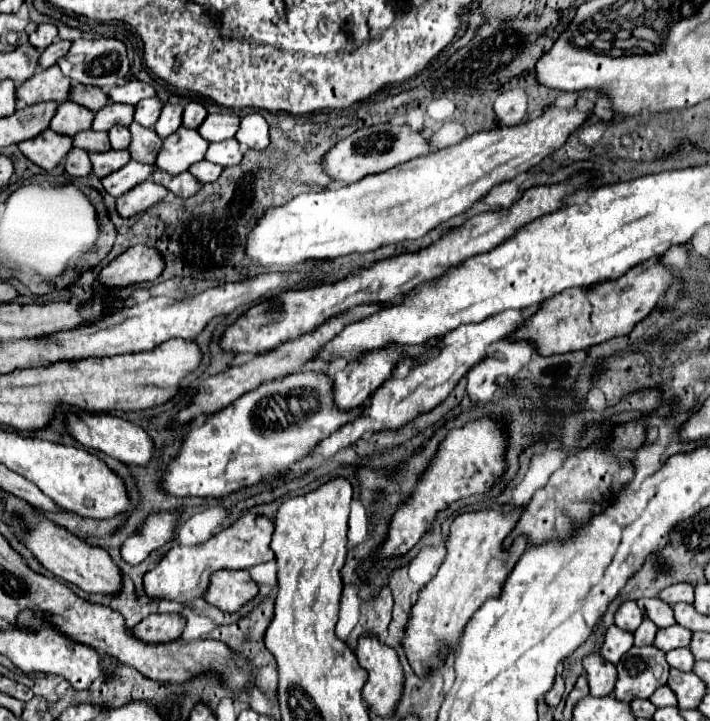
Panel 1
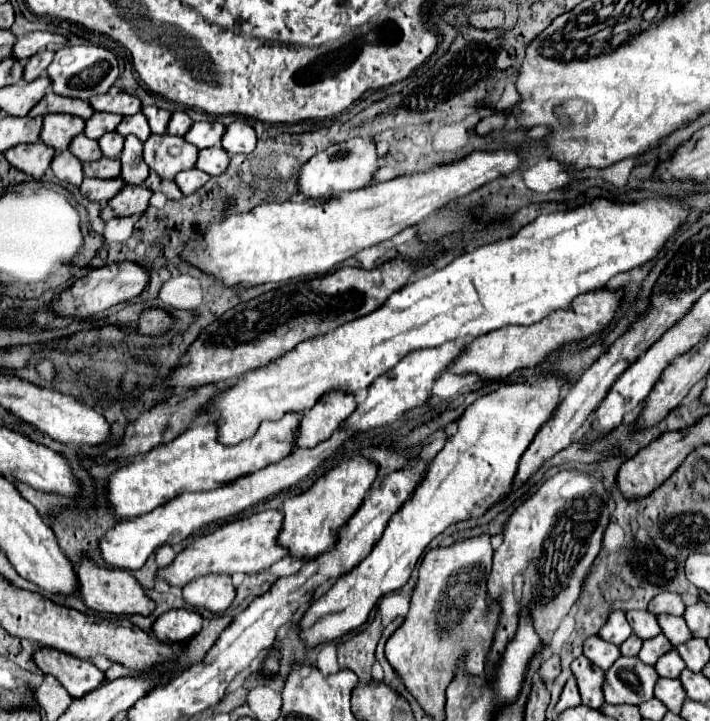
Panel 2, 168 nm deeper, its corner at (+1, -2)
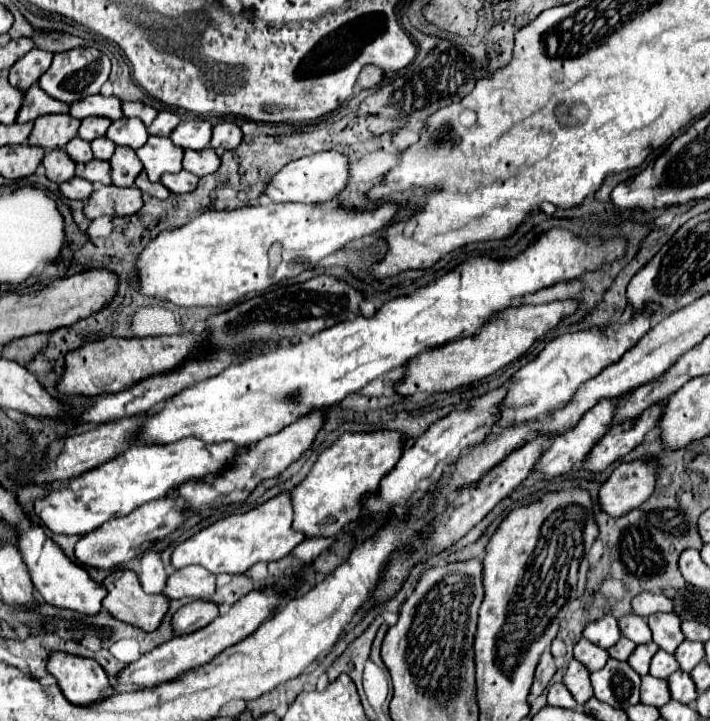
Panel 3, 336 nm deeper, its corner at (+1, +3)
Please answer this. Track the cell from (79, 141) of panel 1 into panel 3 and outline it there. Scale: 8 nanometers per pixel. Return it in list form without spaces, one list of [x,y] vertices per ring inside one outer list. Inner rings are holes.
[[[79,136],[73,138],[67,146],[65,146],[67,154],[75,160],[75,162],[89,162],[93,160],[93,150],[91,150],[91,142],[81,140]]]

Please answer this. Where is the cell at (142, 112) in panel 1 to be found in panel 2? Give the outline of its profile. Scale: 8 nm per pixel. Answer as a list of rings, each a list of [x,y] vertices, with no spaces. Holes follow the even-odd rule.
[[[137,113],[133,117],[123,117],[123,121],[117,125],[117,133],[121,133],[121,137],[135,135],[135,137],[139,137],[139,141],[145,141],[151,135],[149,125],[147,125],[145,117],[141,117],[141,113]]]

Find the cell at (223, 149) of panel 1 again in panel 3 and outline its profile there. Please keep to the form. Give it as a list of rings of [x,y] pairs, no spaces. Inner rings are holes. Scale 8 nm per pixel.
[[[203,148],[203,150],[185,150],[183,158],[183,168],[193,172],[195,176],[205,176],[215,172],[221,166],[221,158],[213,148]]]

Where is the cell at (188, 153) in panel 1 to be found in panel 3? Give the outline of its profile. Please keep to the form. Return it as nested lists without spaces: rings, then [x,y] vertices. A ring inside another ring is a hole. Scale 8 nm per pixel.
[[[149,136],[147,144],[137,150],[139,160],[145,166],[145,172],[151,182],[157,182],[165,172],[181,172],[183,166],[183,148],[173,144],[165,136]]]

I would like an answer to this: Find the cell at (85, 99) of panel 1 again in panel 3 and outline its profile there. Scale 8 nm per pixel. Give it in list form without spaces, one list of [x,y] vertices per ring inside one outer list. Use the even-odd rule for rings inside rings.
[[[33,84],[25,92],[25,100],[17,114],[17,122],[29,122],[29,120],[35,120],[45,114],[67,114],[67,112],[69,112],[69,104],[65,104],[57,98],[51,98],[49,94],[45,94],[39,88],[39,84]]]

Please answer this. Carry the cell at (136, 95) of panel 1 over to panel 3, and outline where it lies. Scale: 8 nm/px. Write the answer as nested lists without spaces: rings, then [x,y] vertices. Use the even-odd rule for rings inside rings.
[[[95,94],[95,96],[87,96],[85,100],[79,100],[71,106],[69,114],[79,114],[75,118],[83,120],[87,116],[105,116],[105,118],[111,118],[111,120],[119,120],[123,118],[123,102],[117,98],[117,96],[101,96],[101,94]]]

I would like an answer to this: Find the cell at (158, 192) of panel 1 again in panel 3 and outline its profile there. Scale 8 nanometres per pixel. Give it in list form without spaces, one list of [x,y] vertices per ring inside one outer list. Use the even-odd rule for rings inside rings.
[[[109,184],[93,192],[89,202],[85,204],[85,216],[89,220],[99,216],[121,218],[139,212],[141,206],[143,206],[143,192],[137,186],[119,188],[115,184]]]

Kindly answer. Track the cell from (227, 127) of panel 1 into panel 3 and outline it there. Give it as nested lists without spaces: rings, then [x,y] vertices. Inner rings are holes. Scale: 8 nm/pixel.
[[[195,118],[181,122],[173,132],[171,140],[181,146],[181,148],[191,148],[191,150],[201,150],[211,146],[211,134],[213,134],[213,124],[205,118]]]

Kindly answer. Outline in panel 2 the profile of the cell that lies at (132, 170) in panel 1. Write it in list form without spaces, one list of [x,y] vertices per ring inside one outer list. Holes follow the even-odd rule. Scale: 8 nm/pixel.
[[[83,179],[83,183],[79,185],[81,195],[89,201],[99,201],[105,203],[109,201],[121,187],[123,187],[123,179]]]

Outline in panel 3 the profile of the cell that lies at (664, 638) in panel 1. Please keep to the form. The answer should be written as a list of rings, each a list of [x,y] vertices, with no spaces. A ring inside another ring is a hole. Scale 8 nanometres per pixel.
[[[647,642],[647,644],[641,644],[635,648],[635,652],[629,656],[629,664],[641,674],[645,676],[649,672],[649,662],[653,658],[653,654],[657,652],[657,644],[655,642]]]

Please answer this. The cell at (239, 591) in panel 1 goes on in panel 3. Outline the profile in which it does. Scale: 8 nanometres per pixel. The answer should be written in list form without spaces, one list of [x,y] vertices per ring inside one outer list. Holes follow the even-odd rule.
[[[189,566],[181,568],[181,572],[173,572],[167,580],[167,586],[163,594],[171,600],[179,598],[199,598],[199,600],[209,600],[217,590],[217,576],[211,574],[209,570],[201,566]]]

